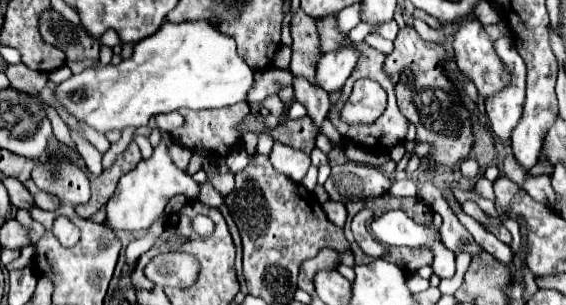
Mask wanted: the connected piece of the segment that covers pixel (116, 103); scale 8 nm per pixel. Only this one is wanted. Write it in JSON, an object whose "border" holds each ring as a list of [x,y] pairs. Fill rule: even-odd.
{"border":[[[197,19],[183,23],[165,21],[157,33],[135,43],[135,51],[129,59],[123,59],[119,65],[97,65],[71,75],[67,81],[57,85],[55,97],[77,121],[87,123],[101,135],[107,135],[109,131],[123,131],[127,127],[145,127],[151,117],[183,107],[199,111],[235,105],[245,101],[251,85],[253,69],[237,55],[233,37],[223,35],[215,25],[211,25],[211,21]]]}

